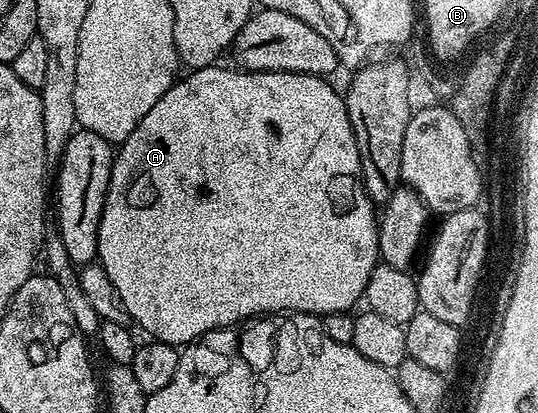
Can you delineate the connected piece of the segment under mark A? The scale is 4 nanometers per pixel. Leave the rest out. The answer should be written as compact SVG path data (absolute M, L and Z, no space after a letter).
M214 64L186 73L186 78L184 75L174 82L159 104L139 120L135 132L116 151L99 220L96 261L107 272L115 292L119 292L122 311L128 317L130 314L150 339L178 348L196 342L207 332L233 328L258 316L286 312L324 316L352 311L352 306L362 301L367 280L379 264L379 214L361 185L359 148L342 91L319 74L232 69L224 70L221 64Z

